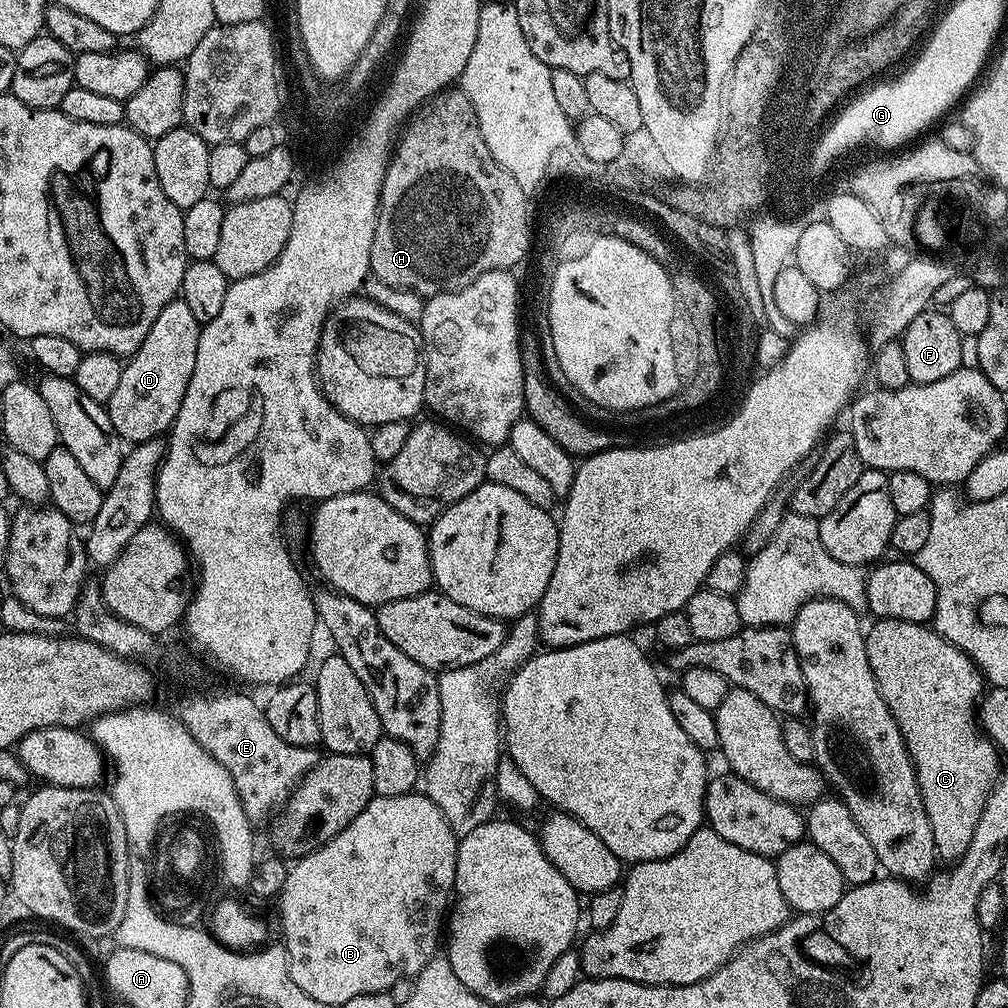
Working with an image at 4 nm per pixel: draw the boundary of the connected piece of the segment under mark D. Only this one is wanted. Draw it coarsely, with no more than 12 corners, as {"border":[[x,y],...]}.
{"border":[[182,298],[154,318],[106,405],[121,440],[163,437],[201,327]]}

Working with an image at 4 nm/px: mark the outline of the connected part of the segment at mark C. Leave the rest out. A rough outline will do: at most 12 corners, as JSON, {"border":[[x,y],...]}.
{"border":[[877,619],[866,658],[941,861],[1000,776],[986,681],[935,627]]}

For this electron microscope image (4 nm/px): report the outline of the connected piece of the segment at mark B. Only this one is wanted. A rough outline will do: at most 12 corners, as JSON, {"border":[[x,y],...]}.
{"border":[[373,796],[289,867],[288,973],[342,1006],[421,975],[458,837]]}

